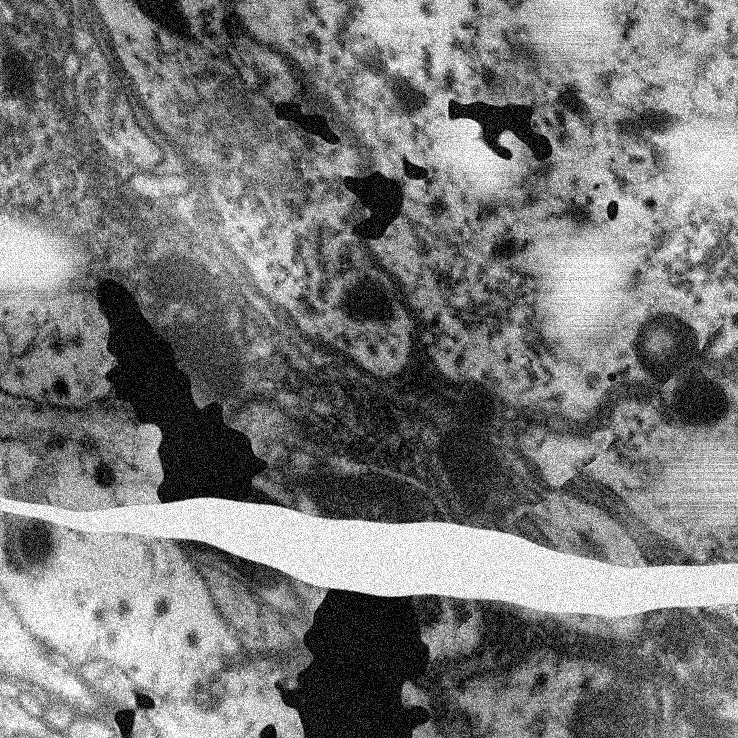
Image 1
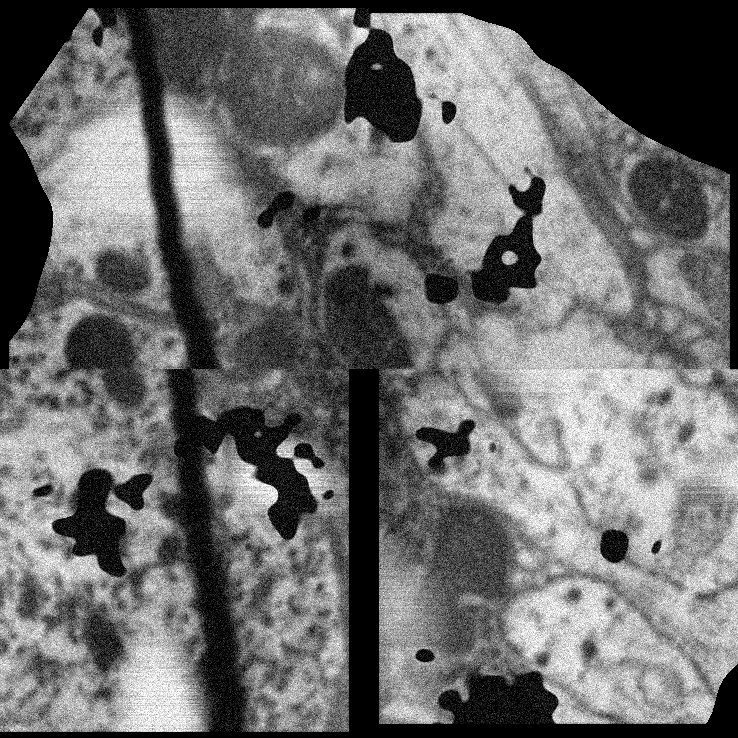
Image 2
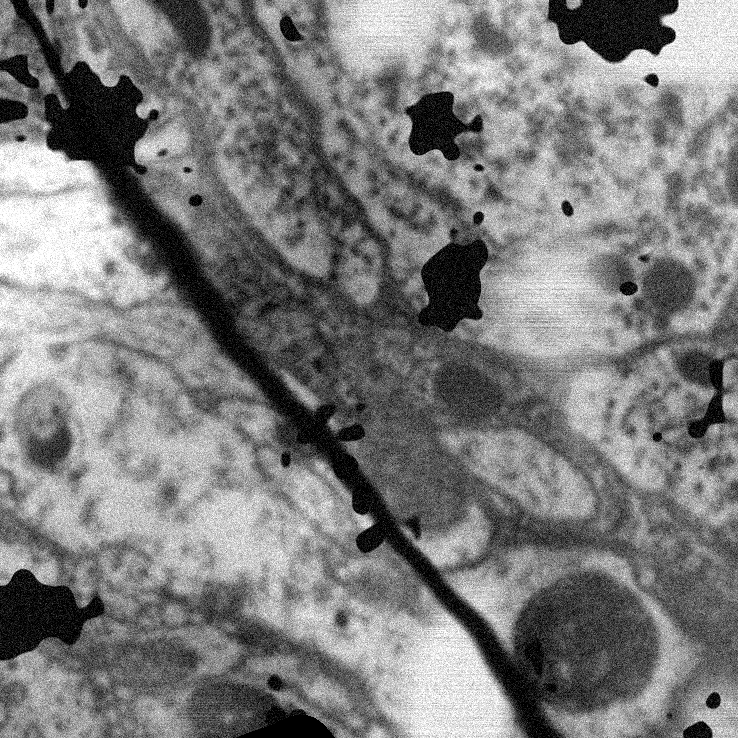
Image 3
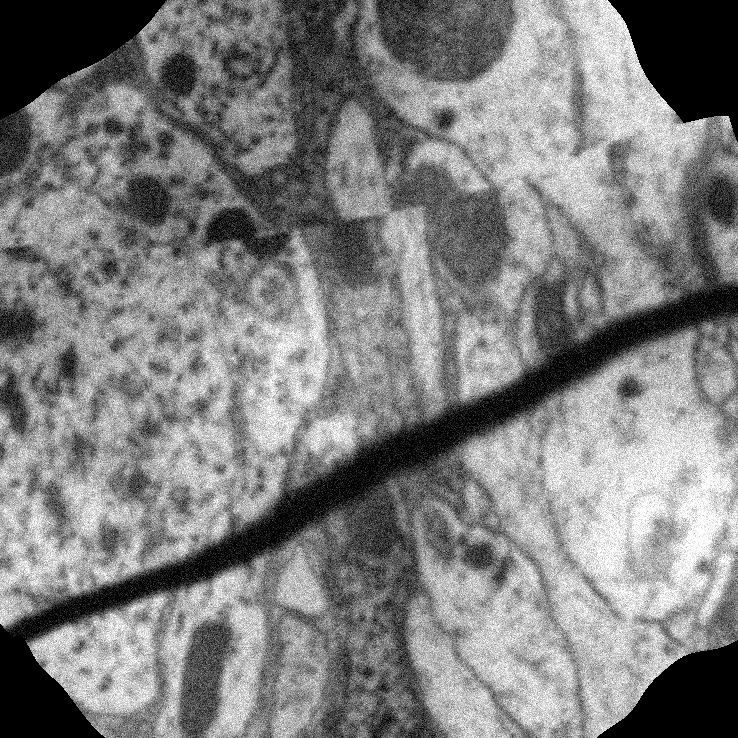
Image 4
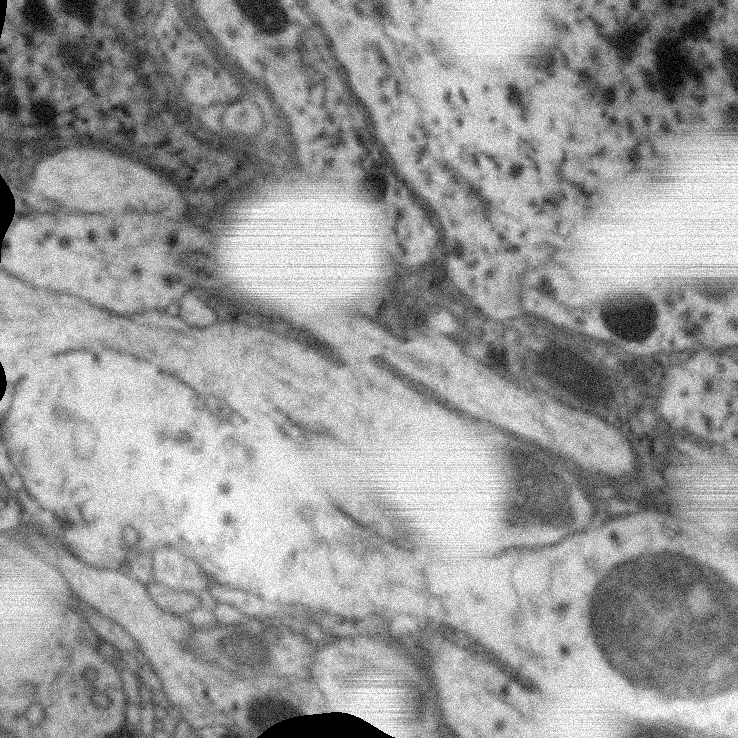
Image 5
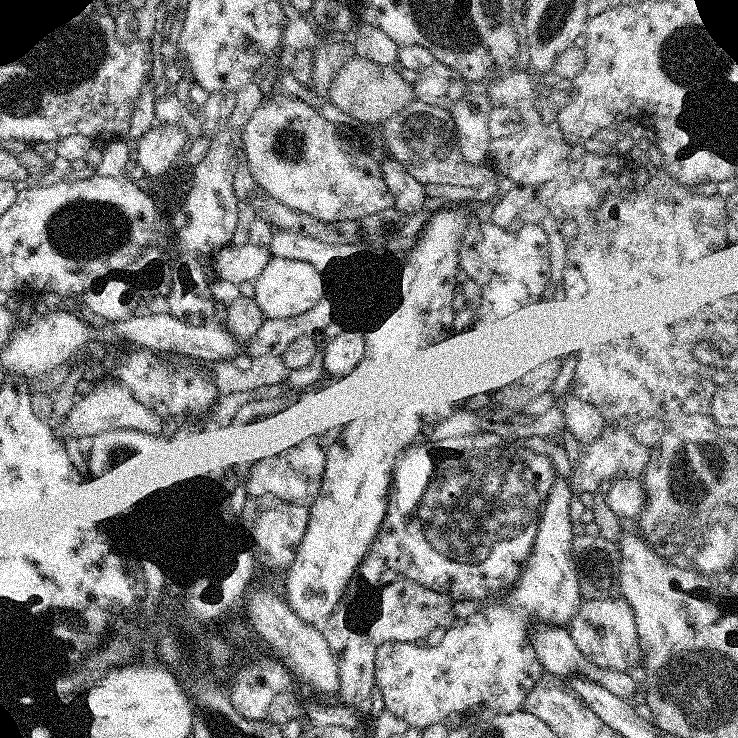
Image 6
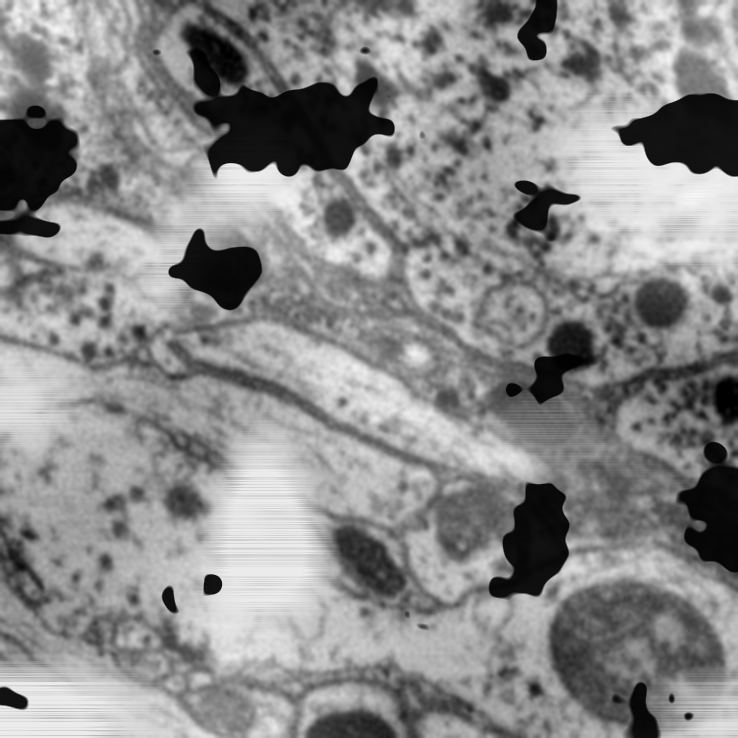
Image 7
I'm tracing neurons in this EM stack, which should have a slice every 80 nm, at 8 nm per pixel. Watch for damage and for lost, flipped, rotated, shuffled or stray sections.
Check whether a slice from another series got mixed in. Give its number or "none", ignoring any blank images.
6

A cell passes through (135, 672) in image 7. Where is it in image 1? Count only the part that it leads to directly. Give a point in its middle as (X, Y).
(88, 731)

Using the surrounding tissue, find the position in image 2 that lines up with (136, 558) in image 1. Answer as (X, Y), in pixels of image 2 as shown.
(613, 445)

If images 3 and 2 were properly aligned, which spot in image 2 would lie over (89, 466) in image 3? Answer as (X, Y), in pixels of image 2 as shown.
(677, 459)

